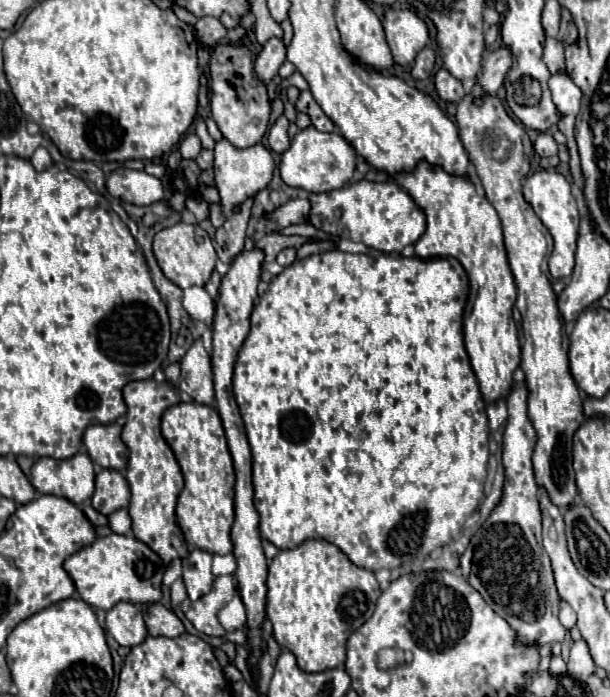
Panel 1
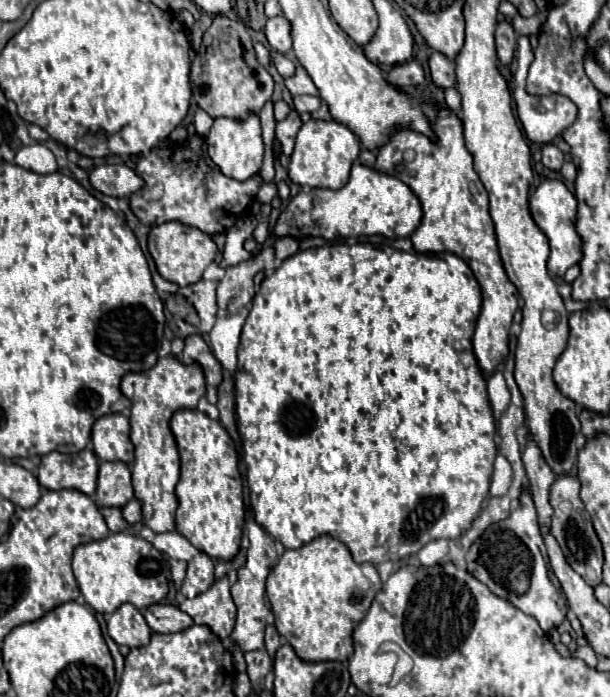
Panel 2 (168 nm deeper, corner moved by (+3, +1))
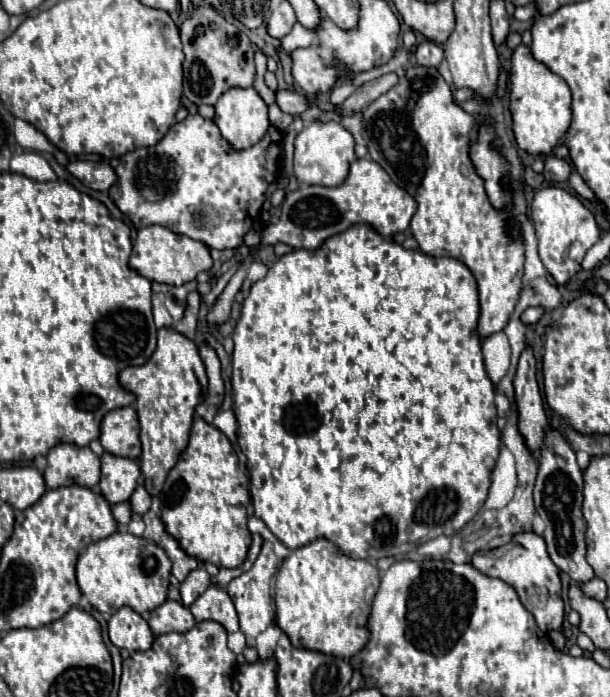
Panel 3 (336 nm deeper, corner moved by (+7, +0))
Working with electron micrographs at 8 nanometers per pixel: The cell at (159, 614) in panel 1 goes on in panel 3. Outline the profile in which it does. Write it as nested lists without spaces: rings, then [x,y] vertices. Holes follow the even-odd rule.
[[[169,599],[163,605],[159,605],[157,609],[145,613],[143,617],[155,635],[171,633],[171,631],[183,633],[183,631],[189,631],[195,627],[195,617],[191,615],[191,611],[185,605],[181,605],[177,601],[169,601]]]

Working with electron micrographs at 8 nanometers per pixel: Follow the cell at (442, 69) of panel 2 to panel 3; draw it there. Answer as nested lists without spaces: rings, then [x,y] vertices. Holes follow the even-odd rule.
[[[421,41],[415,49],[415,59],[425,67],[439,67],[443,61],[443,49],[433,41]]]

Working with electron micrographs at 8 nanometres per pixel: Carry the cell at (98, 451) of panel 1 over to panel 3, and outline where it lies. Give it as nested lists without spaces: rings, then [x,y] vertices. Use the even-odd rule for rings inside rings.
[[[133,407],[109,411],[101,421],[99,441],[105,447],[105,451],[137,461],[141,457],[137,411]]]

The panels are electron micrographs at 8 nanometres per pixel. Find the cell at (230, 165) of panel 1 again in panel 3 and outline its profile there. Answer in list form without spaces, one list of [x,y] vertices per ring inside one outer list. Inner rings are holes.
[[[255,87],[227,89],[215,103],[213,121],[233,149],[245,149],[259,143],[271,125],[267,105]]]

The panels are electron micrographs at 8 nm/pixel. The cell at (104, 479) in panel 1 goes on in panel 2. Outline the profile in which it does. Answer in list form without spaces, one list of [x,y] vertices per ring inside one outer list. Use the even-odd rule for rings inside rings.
[[[101,462],[95,504],[97,506],[125,506],[133,498],[131,472],[123,462]]]

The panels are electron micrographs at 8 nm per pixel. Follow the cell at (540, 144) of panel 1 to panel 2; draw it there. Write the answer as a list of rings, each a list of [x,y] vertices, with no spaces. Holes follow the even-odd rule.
[[[543,144],[541,146],[541,154],[543,154],[543,160],[541,160],[543,166],[547,166],[551,170],[559,170],[563,160],[565,160],[563,152],[555,144]]]

